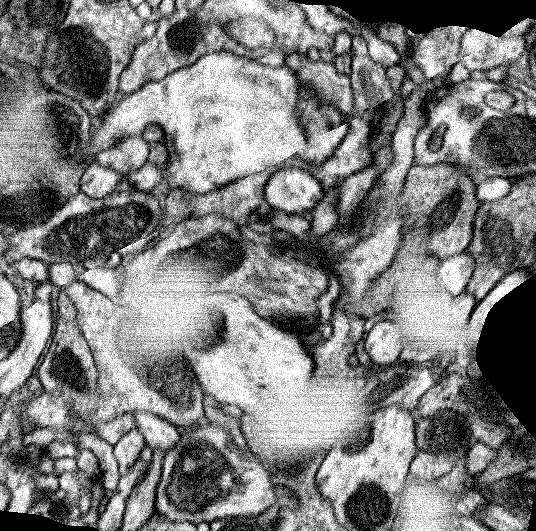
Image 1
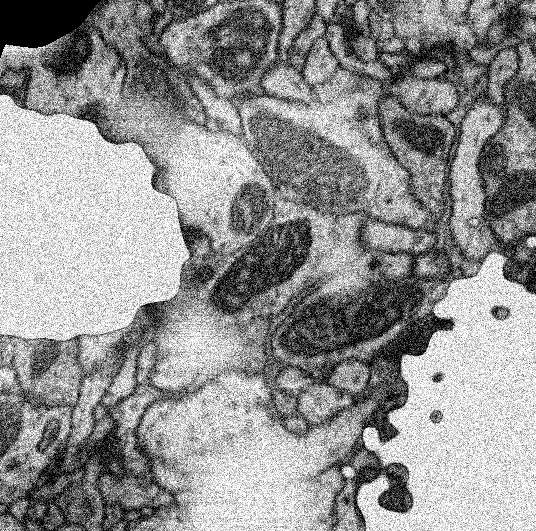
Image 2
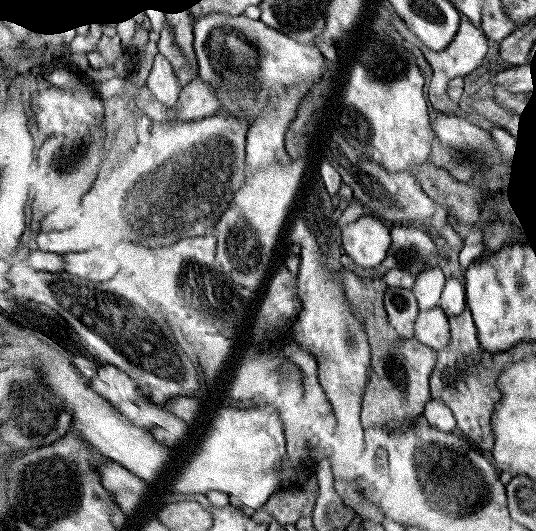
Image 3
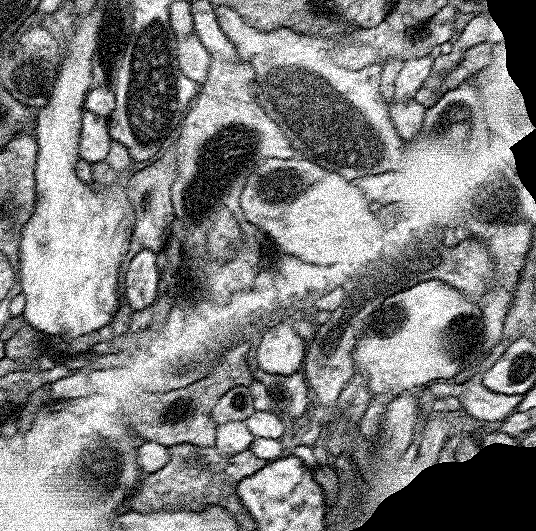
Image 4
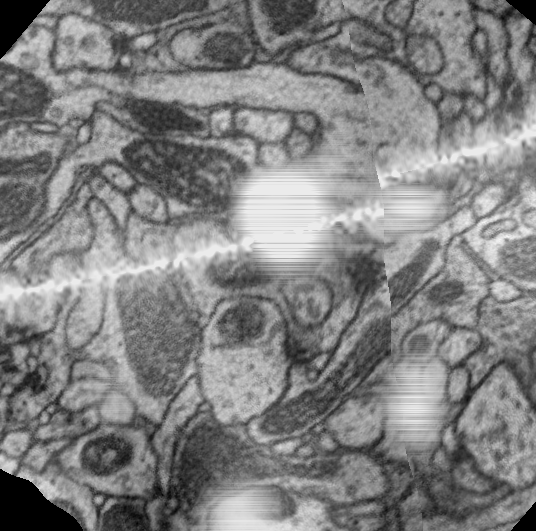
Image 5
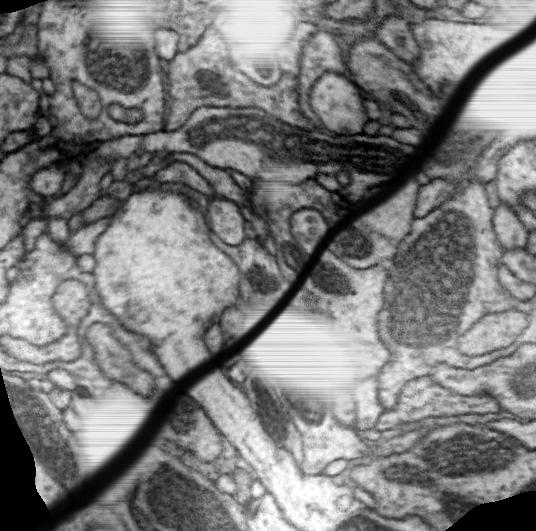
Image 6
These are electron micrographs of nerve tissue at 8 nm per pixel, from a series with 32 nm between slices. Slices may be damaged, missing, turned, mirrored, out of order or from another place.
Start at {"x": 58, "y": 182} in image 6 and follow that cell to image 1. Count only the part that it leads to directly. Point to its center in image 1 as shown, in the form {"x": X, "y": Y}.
{"x": 384, "y": 53}

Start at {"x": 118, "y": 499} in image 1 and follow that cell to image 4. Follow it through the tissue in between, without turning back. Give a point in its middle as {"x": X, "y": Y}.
{"x": 474, "y": 32}

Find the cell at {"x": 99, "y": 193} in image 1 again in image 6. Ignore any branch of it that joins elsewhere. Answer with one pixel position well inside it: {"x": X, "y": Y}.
{"x": 238, "y": 374}

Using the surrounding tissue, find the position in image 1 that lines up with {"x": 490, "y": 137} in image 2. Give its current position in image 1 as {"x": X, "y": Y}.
{"x": 8, "y": 358}

